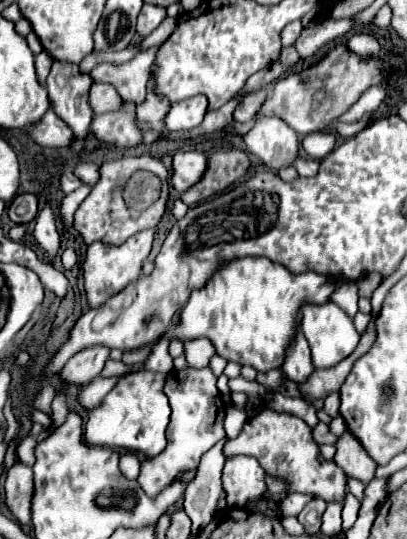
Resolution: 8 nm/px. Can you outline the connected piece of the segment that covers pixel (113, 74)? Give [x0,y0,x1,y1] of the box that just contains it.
[89,46,158,104]

